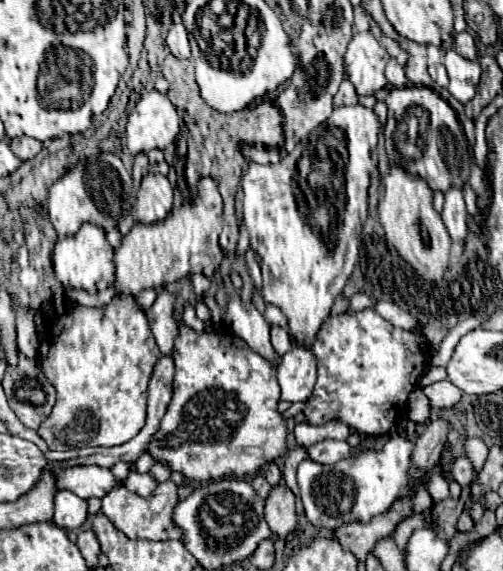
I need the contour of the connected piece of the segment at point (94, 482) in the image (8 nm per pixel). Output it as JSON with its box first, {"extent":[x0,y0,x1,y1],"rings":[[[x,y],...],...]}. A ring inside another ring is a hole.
{"extent":[54,466,118,500],"rings":[[[98,466],[62,468],[54,478],[56,490],[70,490],[84,500],[92,496],[102,498],[116,484],[118,480],[112,476],[112,472],[108,468],[98,468]]]}

